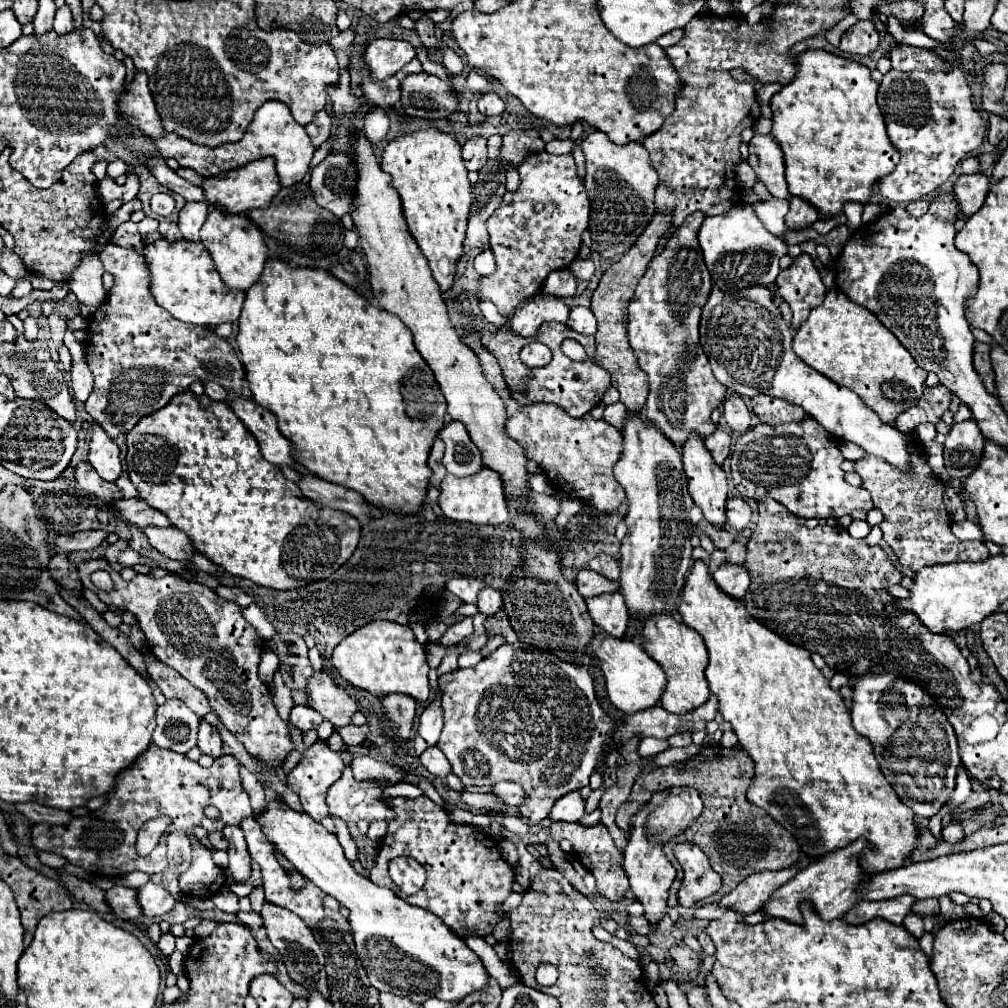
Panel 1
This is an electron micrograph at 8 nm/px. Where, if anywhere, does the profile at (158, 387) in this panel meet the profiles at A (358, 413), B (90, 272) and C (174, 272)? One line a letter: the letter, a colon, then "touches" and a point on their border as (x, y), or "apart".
A: touches (242, 363)
B: touches (103, 303)
C: touches (166, 308)

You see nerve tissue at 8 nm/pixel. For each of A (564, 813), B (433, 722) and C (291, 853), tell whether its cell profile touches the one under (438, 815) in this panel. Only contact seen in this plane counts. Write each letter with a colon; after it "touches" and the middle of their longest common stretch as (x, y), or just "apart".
A: apart
B: apart
C: touches (434, 914)

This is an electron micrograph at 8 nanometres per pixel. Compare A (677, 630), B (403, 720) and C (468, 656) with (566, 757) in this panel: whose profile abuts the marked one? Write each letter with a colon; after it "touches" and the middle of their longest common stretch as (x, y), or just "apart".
A: touches (684, 712)
B: apart
C: touches (471, 666)

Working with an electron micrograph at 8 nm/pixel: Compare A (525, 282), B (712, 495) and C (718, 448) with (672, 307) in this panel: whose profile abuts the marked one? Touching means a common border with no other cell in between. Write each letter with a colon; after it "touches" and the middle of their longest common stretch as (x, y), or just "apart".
A: apart
B: touches (694, 433)
C: touches (711, 433)

